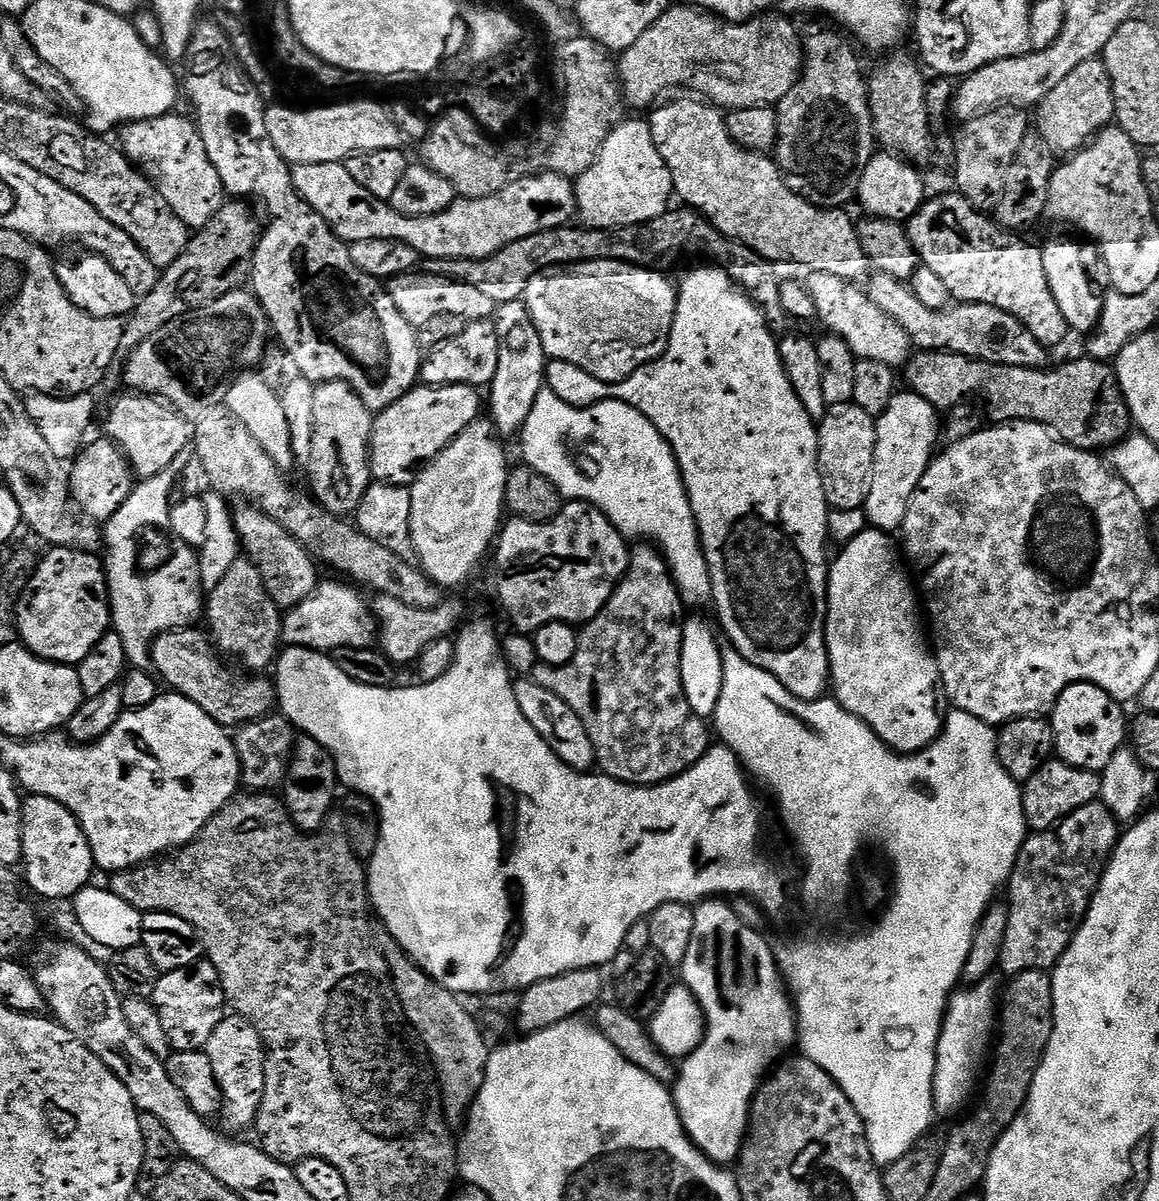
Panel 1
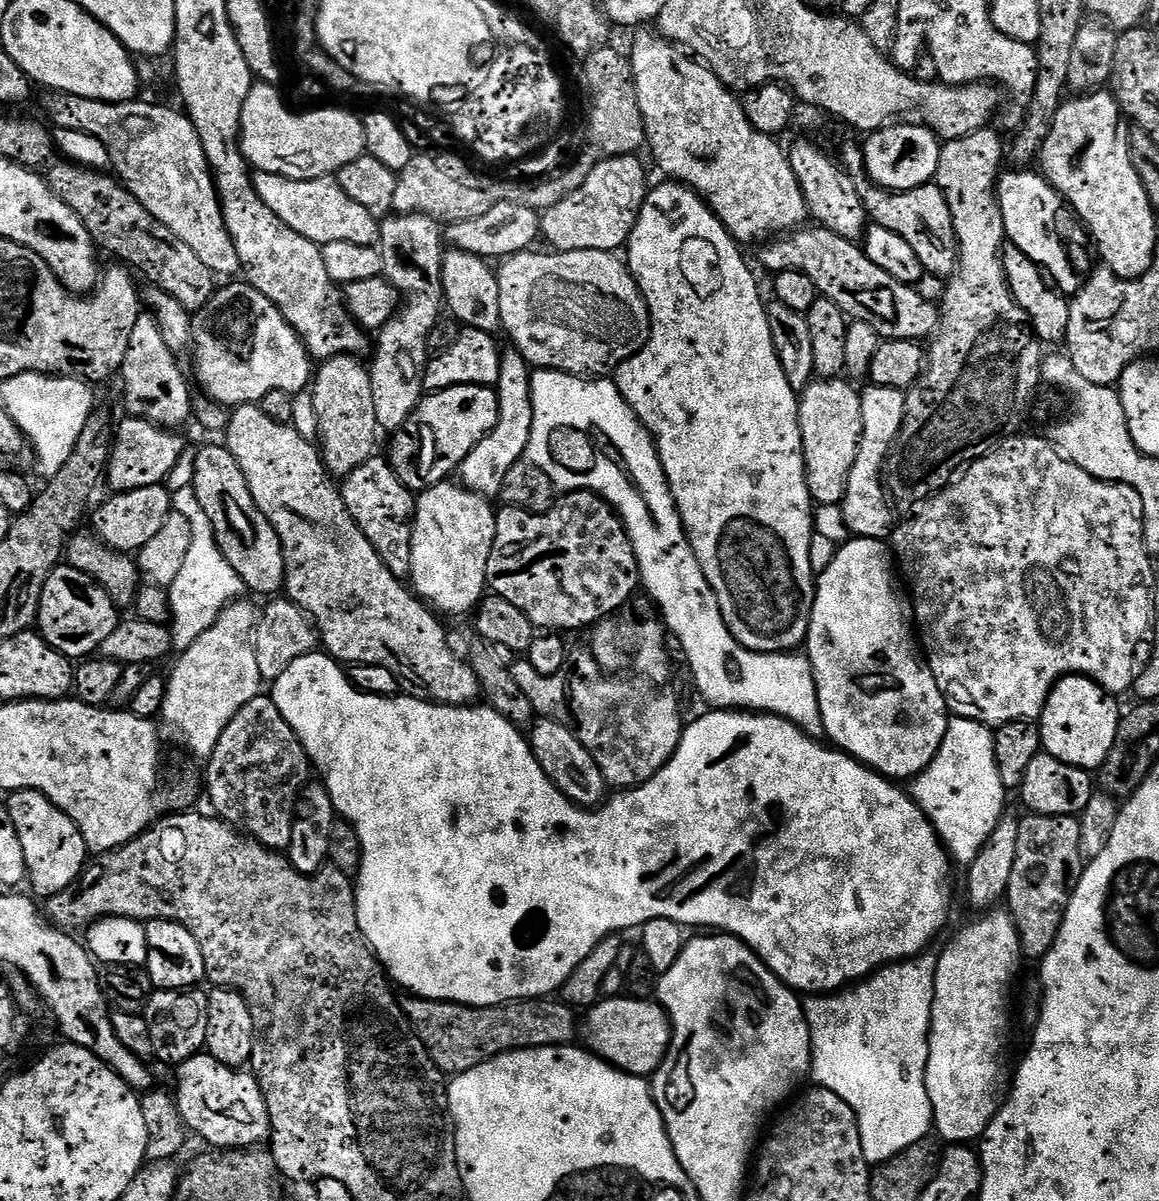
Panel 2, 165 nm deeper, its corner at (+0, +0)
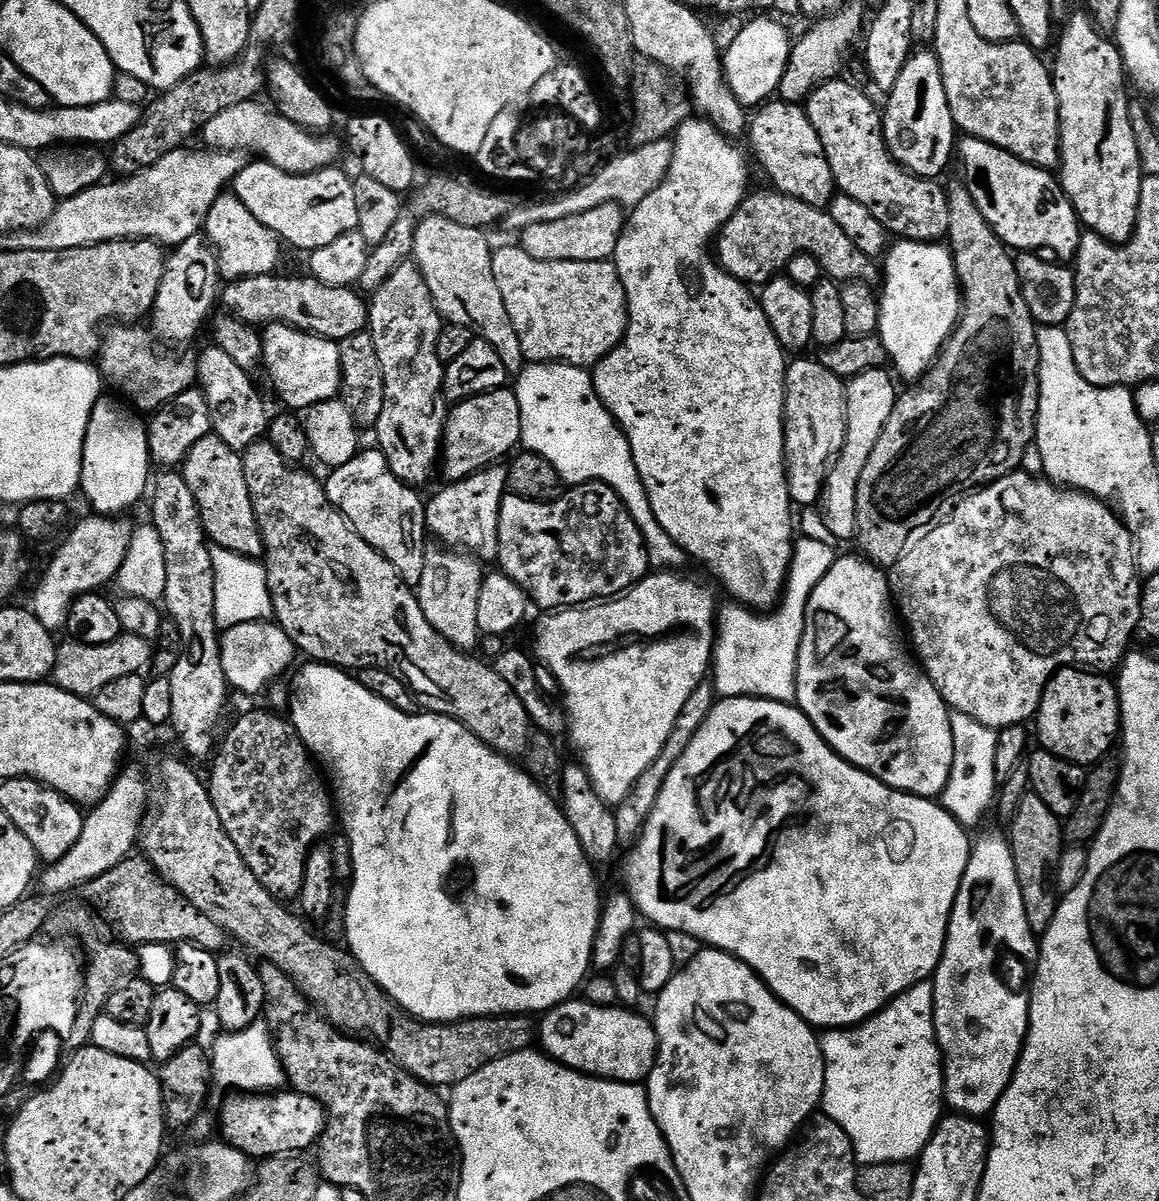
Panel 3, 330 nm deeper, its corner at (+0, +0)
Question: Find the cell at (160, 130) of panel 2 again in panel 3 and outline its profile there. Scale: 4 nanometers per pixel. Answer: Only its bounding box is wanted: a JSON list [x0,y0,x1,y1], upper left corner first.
[203,194,282,281]

